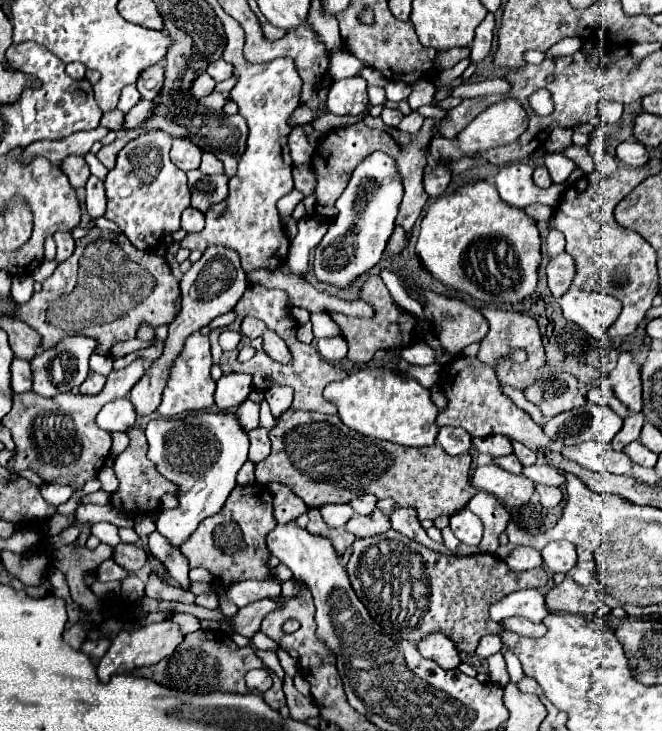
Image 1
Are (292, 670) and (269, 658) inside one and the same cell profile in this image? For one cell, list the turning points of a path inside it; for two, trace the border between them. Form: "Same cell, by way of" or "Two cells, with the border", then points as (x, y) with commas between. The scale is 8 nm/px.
Two cells, with the border (277, 653), (280, 665), (284, 669), (286, 675)

